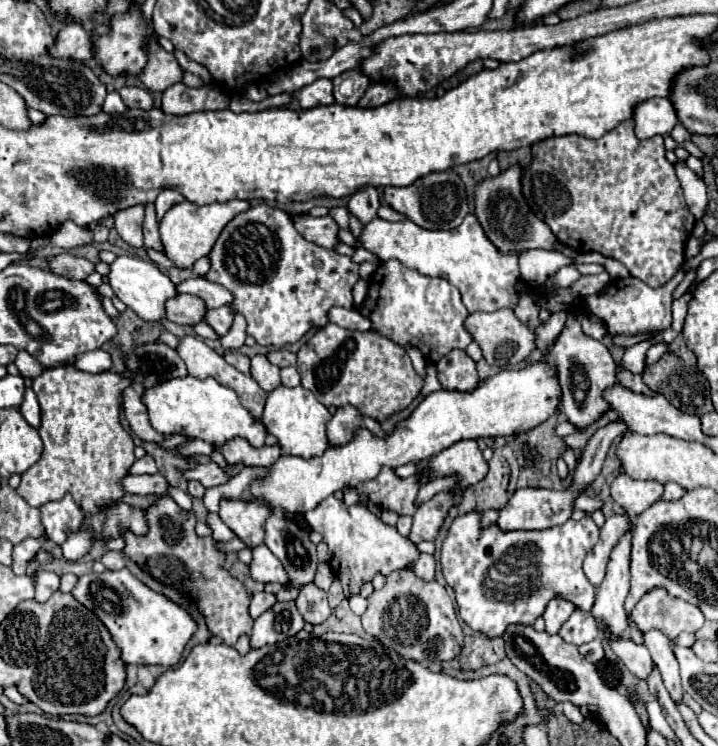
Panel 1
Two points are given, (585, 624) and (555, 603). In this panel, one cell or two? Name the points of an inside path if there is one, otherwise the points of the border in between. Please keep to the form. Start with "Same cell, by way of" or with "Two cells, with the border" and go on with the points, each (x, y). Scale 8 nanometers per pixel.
Two cells, with the border (558, 633), (562, 624), (577, 609)

